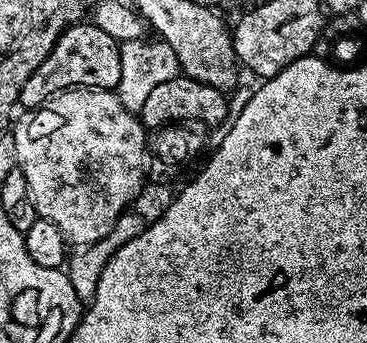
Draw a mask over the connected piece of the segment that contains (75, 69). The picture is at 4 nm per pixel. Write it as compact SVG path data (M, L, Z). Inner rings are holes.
M93 22L71 25L51 47L49 62L25 82L19 99L20 105L24 109L34 110L44 103L48 95L46 92L50 88L58 89L60 86L82 86L87 90L118 89L121 82L120 45L120 41L109 38L109 34L105 34L105 30L101 30Z

